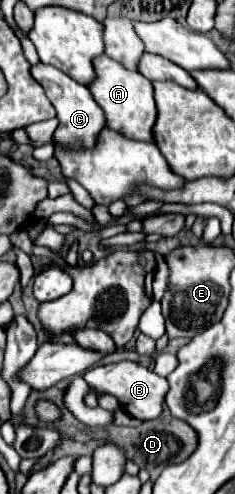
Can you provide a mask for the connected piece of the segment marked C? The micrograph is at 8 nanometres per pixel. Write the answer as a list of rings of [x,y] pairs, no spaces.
[[[37,63],[31,67],[31,77],[35,77],[35,81],[39,81],[39,85],[45,89],[45,95],[49,97],[49,101],[53,103],[55,111],[57,111],[57,119],[59,119],[59,127],[55,131],[55,143],[57,145],[65,145],[71,149],[83,149],[83,147],[93,147],[99,131],[105,125],[105,115],[99,109],[99,105],[93,101],[89,89],[77,81],[73,81],[71,77],[67,77],[63,71],[51,67],[51,65],[43,65]]]

